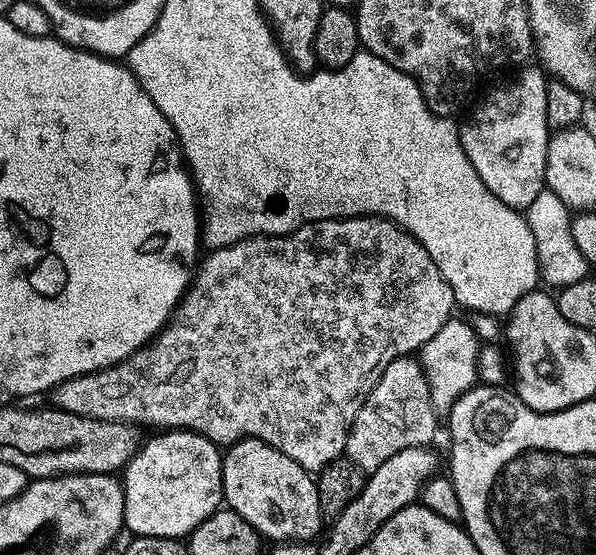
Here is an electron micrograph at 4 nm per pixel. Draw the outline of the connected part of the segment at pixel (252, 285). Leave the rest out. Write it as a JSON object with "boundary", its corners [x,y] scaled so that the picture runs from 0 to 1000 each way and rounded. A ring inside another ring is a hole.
{"boundary":[[[574,391],[570,398],[523,398],[518,405],[503,405],[493,420],[482,420],[477,427],[414,427],[393,441],[356,450],[349,461],[346,470],[342,465],[329,479],[320,512],[304,548],[290,559],[282,586],[252,620],[186,661],[112,683],[92,695],[86,703],[87,728],[119,748],[146,755],[225,769],[258,766],[263,777],[332,780],[366,805],[383,805],[406,787],[426,787],[475,813],[475,820],[495,827],[502,841],[530,856],[577,818],[586,768],[653,656],[671,643],[698,638],[720,616],[723,604],[730,604],[730,596],[737,596],[737,589],[743,589],[743,582],[762,569],[760,526],[730,481],[723,459],[716,459],[716,452],[695,427],[644,391]]]}

